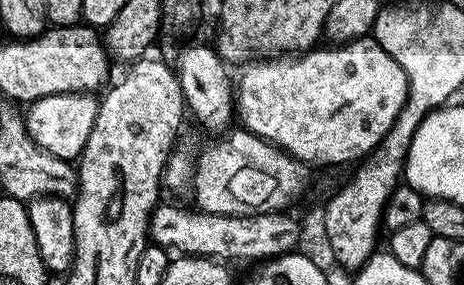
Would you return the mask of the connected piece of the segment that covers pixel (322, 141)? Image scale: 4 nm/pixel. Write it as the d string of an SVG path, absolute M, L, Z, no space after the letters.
M371 36L355 38L352 42L343 44L332 44L327 47L329 50L320 50L313 48L299 56L264 56L259 60L249 60L239 67L240 70L234 74L234 114L238 119L239 125L252 134L257 134L259 138L265 138L266 141L274 143L280 149L293 154L296 159L305 164L317 162L320 166L340 166L343 162L355 163L372 153L377 142L383 138L389 128L396 124L396 118L402 112L402 108L408 99L408 77L406 72Z

